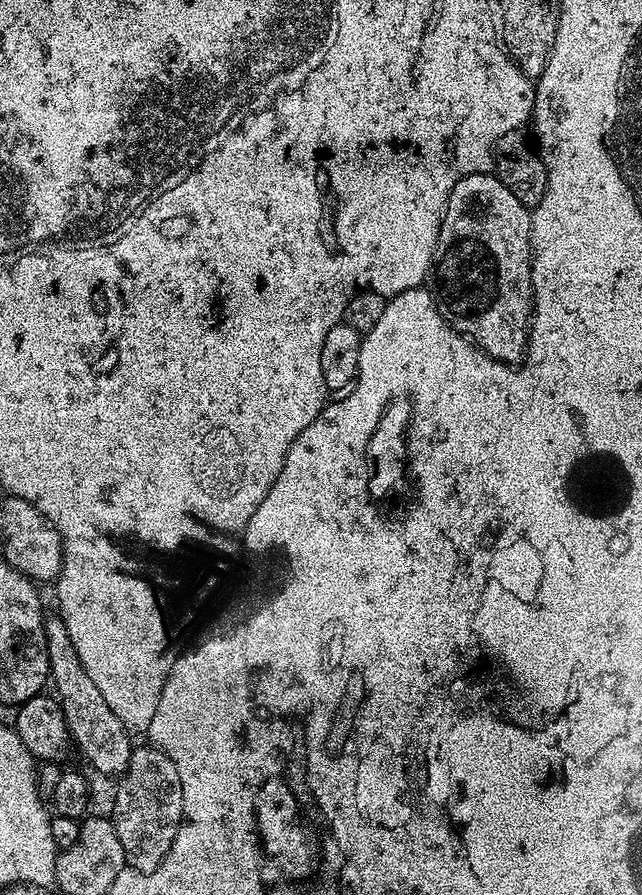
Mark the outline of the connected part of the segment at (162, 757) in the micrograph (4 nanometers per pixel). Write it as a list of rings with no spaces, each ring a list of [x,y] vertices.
[[[136,746],[132,750],[130,766],[117,784],[120,785],[116,788],[110,819],[114,830],[118,830],[118,842],[122,842],[124,863],[139,872],[153,872],[166,858],[184,819],[178,766],[170,762],[161,748]]]

